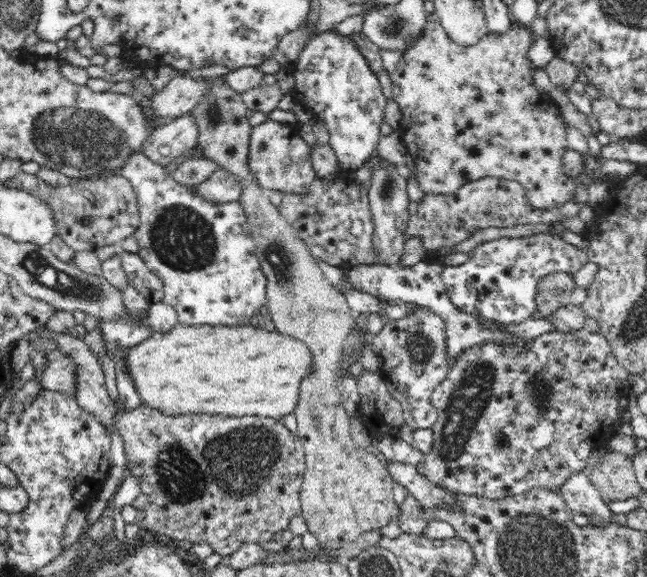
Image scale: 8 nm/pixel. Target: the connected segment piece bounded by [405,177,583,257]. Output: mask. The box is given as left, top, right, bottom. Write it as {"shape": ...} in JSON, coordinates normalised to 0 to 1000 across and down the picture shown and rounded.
{"shape":[[[754,307],[723,315],[702,336],[657,336],[649,350],[634,348],[631,357],[634,378],[631,378],[626,411],[628,416],[646,411],[655,426],[655,445],[658,445],[663,435],[677,437],[683,430],[702,428],[717,419],[737,395],[791,395],[811,388],[853,392],[864,386],[870,376],[879,380],[893,376],[900,360],[896,354],[876,352],[852,364],[828,362],[816,352],[813,328],[804,317]]]}

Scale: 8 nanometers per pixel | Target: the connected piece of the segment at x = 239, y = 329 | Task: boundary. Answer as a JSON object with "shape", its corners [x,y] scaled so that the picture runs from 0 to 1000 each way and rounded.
{"shape":[[[277,560],[270,568],[266,568],[261,575],[244,577],[236,575],[226,589],[216,593],[216,596],[198,601],[193,607],[193,626],[190,627],[196,646],[201,650],[207,669],[215,679],[218,695],[223,697],[223,704],[235,704],[241,711],[247,711],[253,718],[275,721],[278,718],[340,718],[343,723],[414,723],[422,726],[439,724],[444,718],[453,716],[457,702],[461,700],[461,666],[470,652],[476,652],[482,645],[482,614],[479,607],[473,603],[470,593],[464,589],[454,589],[454,586],[445,586],[445,582],[436,582],[430,575],[408,575],[408,572],[393,572],[388,563],[379,565],[292,565]]]}

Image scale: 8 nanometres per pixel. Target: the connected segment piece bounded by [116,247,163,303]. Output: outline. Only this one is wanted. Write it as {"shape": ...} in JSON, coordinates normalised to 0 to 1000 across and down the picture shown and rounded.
{"shape":[[[181,428],[179,435],[189,451],[189,466],[201,494],[218,506],[233,525],[252,518],[252,492],[247,480],[236,473],[212,440],[193,437]]]}

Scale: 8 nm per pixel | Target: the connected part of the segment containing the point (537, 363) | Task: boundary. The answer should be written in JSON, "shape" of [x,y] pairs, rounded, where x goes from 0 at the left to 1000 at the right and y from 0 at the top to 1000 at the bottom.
{"shape":[[[901,570],[887,577],[856,574],[841,579],[818,589],[818,593],[813,593],[813,600],[804,603],[804,607],[793,607],[791,601],[785,603],[785,598],[760,593],[745,594],[717,607],[716,612],[709,614],[709,619],[703,620],[689,659],[685,659],[671,674],[665,690],[668,702],[677,709],[677,721],[666,742],[671,750],[668,776],[654,795],[658,827],[685,846],[696,846],[722,858],[745,858],[756,865],[777,865],[787,858],[807,856],[828,846],[850,847],[852,851],[866,849],[867,856],[867,842],[878,827],[909,813],[909,790],[918,776],[917,763],[937,759],[937,752],[943,752],[943,745],[957,737],[960,723],[955,719],[955,698],[964,686],[963,671],[975,669],[971,664],[971,648],[972,645],[949,617],[943,594],[934,581],[927,575],[917,579]]]}

